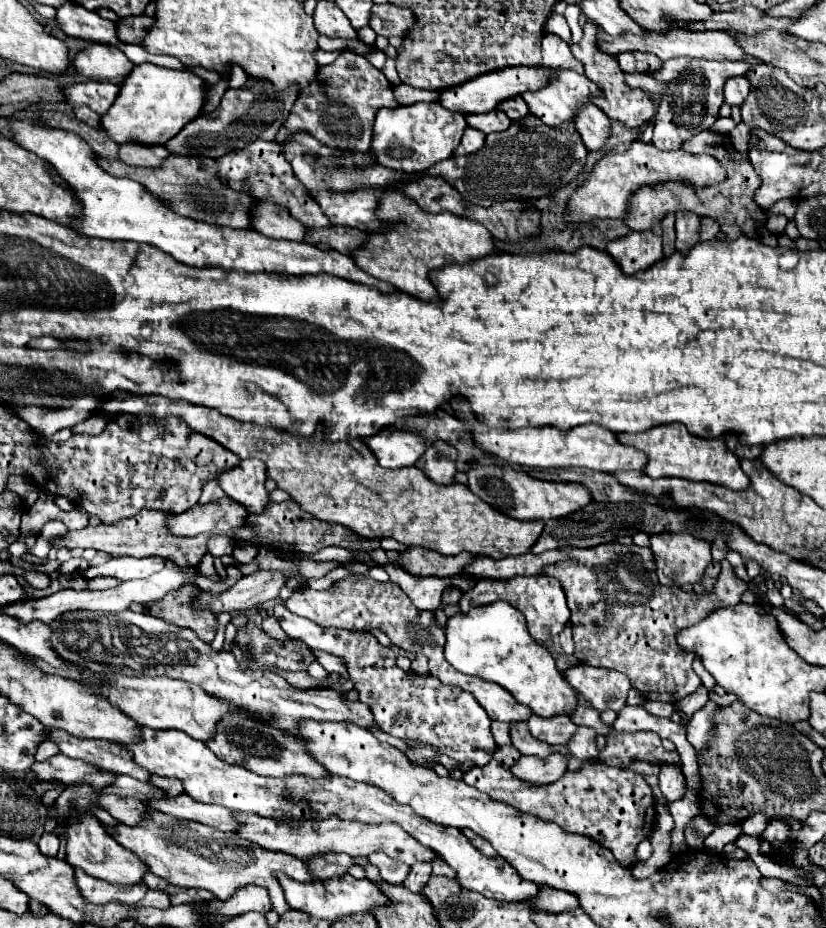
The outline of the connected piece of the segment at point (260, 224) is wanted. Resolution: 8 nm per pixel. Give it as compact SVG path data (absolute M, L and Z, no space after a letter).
M259 201L251 209L251 227L273 239L289 239L303 241L307 227L291 217L291 213L283 205L275 205L269 201Z

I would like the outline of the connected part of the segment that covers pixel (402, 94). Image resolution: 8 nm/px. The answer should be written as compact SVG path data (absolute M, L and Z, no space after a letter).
M397 85L393 87L393 93L395 93L395 99L399 105L413 105L413 103L419 103L419 101L437 101L437 91L425 91L425 89L413 89L411 85Z

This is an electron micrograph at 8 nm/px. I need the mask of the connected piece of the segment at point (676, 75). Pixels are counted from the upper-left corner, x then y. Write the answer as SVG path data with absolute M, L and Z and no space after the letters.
M675 57L675 59L669 59L665 63L661 63L661 67L653 73L649 73L653 79L657 81L663 81L663 83L669 83L671 79L677 79L681 81L681 77L685 77L685 69L689 65L689 59L683 59L683 57Z

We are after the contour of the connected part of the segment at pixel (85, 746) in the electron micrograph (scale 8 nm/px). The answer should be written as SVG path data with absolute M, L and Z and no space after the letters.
M53 729L49 733L49 739L57 741L61 753L65 753L69 757L77 757L77 759L89 761L105 771L115 771L119 775L129 775L133 779L149 783L151 773L147 769L141 769L139 765L133 765L133 753L129 753L129 749L125 749L119 743L79 739L61 729Z

